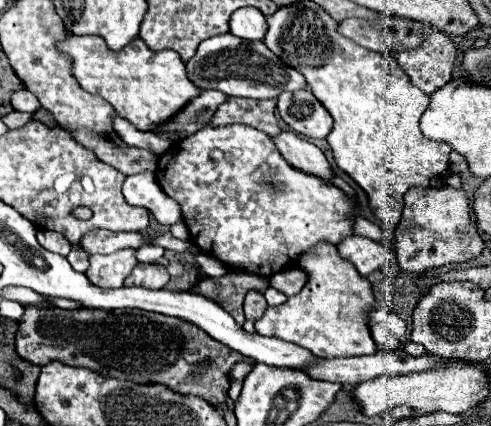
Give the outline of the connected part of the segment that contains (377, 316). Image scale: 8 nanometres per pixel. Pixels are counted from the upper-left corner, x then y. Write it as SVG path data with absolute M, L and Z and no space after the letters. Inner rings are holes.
M374 310L370 314L370 328L376 342L390 350L402 350L406 340L406 322L390 310Z

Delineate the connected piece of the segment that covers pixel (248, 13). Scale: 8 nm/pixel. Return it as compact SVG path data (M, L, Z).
M238 8L230 18L230 34L242 40L263 40L266 34L266 20L258 8Z

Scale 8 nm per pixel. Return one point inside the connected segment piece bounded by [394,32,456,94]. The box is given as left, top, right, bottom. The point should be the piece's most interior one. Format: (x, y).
(430, 67)

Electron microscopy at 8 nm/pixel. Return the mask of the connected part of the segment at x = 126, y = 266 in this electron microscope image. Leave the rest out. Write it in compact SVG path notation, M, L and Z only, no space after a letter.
M132 248L118 250L114 254L90 256L90 268L86 276L100 288L118 288L130 276L137 264L136 251Z

